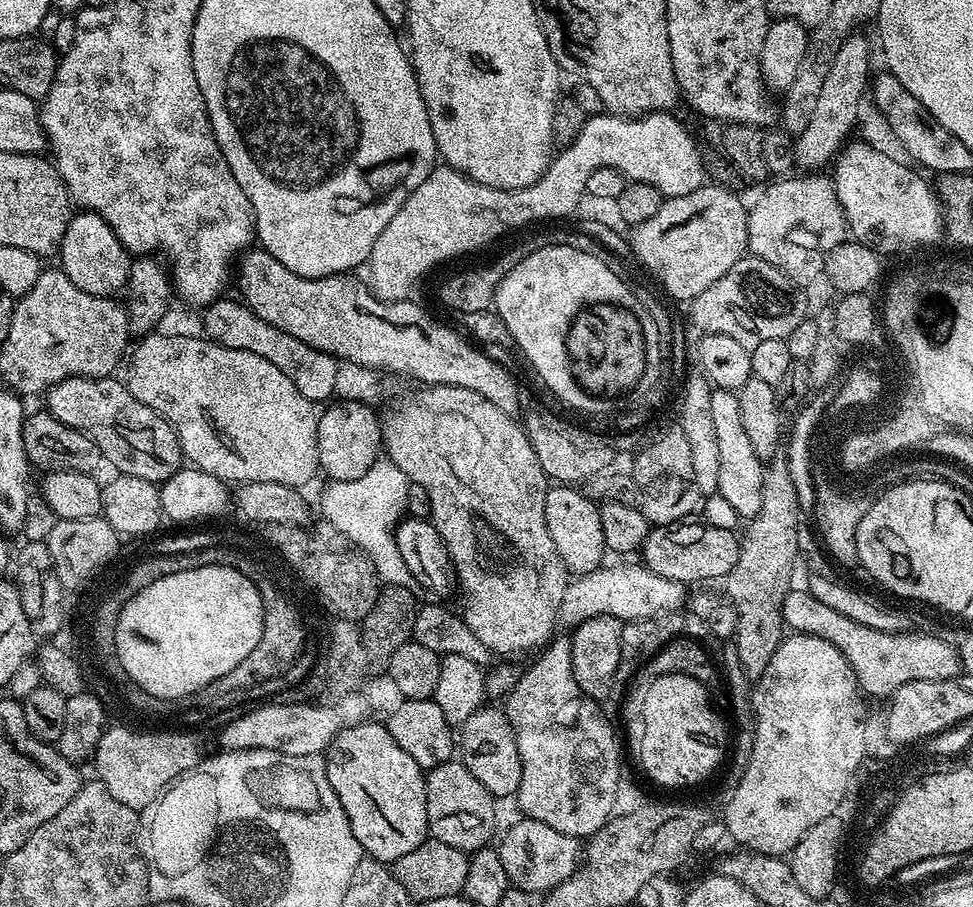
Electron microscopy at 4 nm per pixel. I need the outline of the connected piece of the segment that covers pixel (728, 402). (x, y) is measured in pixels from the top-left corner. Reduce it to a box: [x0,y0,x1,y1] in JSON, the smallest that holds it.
[710,388,765,518]

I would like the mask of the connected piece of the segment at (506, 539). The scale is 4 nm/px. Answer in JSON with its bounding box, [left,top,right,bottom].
[380,384,570,652]

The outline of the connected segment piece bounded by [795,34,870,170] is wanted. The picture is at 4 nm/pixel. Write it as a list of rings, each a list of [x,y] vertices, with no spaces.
[[[863,35],[851,36],[842,42],[842,50],[834,58],[834,66],[826,73],[822,82],[822,91],[818,94],[818,106],[810,117],[806,130],[795,137],[796,168],[800,170],[820,170],[823,164],[831,165],[834,157],[845,147],[848,135],[860,116],[860,103],[870,88],[870,72],[868,76],[868,44]]]

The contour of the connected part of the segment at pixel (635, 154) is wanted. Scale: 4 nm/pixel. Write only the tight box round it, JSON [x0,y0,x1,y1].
[366,112,706,300]

